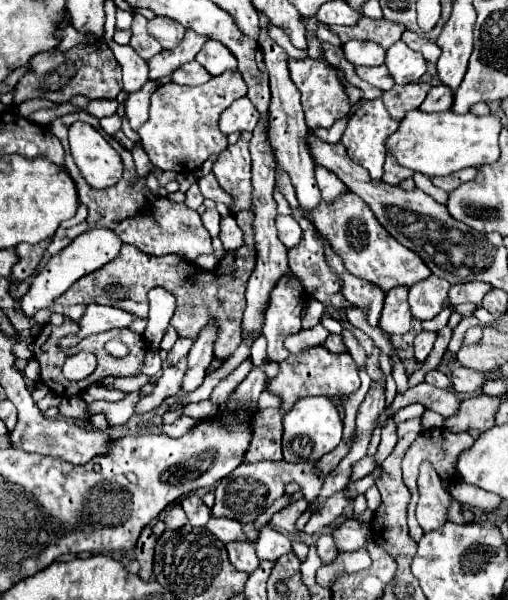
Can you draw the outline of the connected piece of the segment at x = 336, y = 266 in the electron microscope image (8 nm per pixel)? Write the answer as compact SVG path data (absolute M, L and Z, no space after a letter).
M319 234L319 238L323 240L323 246L325 246L325 260L327 260L327 266L331 266L331 270L339 276L341 280L341 294L353 304L353 306L359 306L369 324L373 328L377 328L377 318L381 314L381 308L383 308L383 290L373 286L371 282L361 280L361 278L355 278L345 266L343 266L343 260L339 258L339 254L335 254L335 250L331 250L331 246L327 246L327 240L323 238L323 234Z

